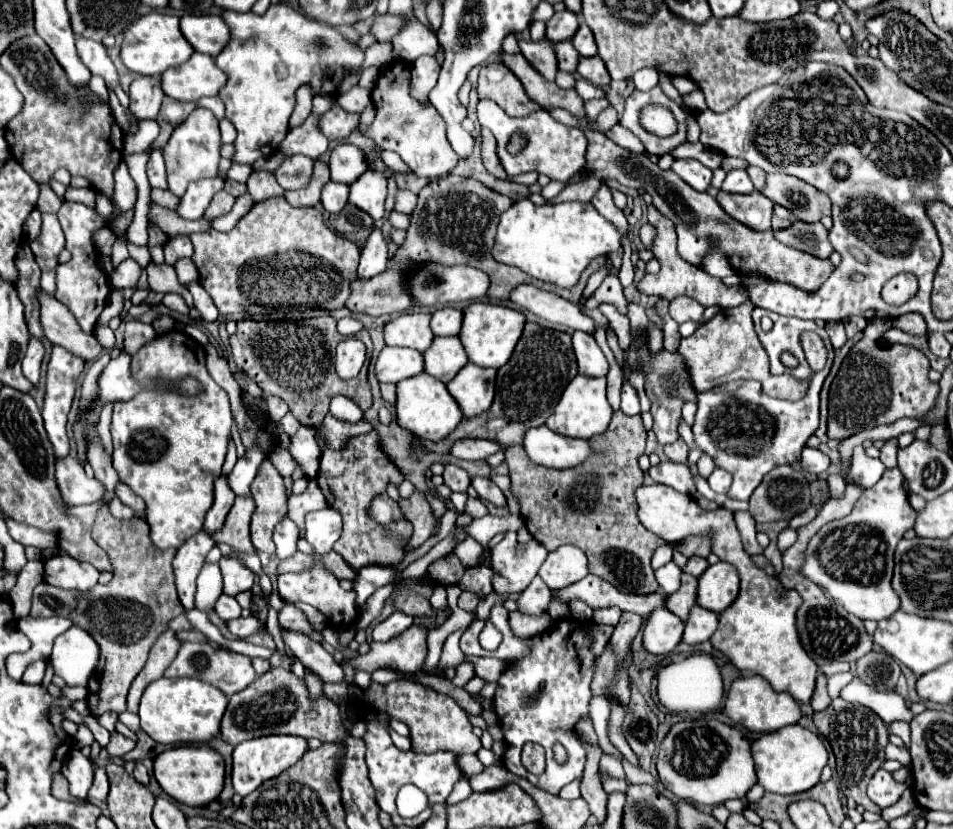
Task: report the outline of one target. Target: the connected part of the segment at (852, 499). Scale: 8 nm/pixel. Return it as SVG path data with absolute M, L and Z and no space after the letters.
M847 484L847 490L843 492L841 498L831 498L823 508L821 512L817 514L815 520L811 520L809 524L797 528L797 542L783 552L783 572L779 576L781 584L785 588L793 588L801 594L803 598L803 604L799 606L797 610L797 632L799 632L799 640L805 648L805 652L815 660L817 666L823 666L825 662L831 662L831 660L841 660L841 662L855 662L857 658L861 658L863 654L867 654L871 648L873 648L873 642L869 640L865 628L863 628L863 622L859 618L855 618L853 614L849 614L845 608L841 608L839 604L833 604L829 598L825 598L825 594L821 592L821 588L807 580L805 576L801 578L799 574L799 566L801 566L801 560L803 560L803 550L809 542L809 538L825 524L825 522L831 522L831 520L837 520L837 518L843 518L851 512L853 504L857 502L857 498L863 494L865 488L857 486L857 484Z

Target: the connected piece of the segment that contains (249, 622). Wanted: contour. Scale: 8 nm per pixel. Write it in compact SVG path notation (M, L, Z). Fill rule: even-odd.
M255 616L229 620L227 626L229 626L229 632L235 634L235 636L239 636L239 638L247 638L247 636L251 636L251 634L269 634L265 622L261 622L261 620L255 618Z

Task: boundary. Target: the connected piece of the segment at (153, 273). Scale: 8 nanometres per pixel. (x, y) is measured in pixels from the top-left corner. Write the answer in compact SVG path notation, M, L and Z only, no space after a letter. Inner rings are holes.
M151 261L145 270L147 272L148 284L151 290L164 294L167 292L181 294L187 306L189 306L189 308L193 307L192 295L179 283L173 266L169 266L166 263L155 264Z

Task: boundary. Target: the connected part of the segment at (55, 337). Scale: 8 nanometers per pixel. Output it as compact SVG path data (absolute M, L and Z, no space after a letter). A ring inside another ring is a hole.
M41 288L37 292L37 296L39 296L39 304L41 304L39 320L41 320L43 336L49 342L67 348L69 352L73 352L75 356L81 356L85 360L95 360L101 356L103 346L99 346L99 340L93 334L81 332L75 316L69 312L69 308L65 304L57 302L57 298L53 294L45 294L45 290L41 290Z

